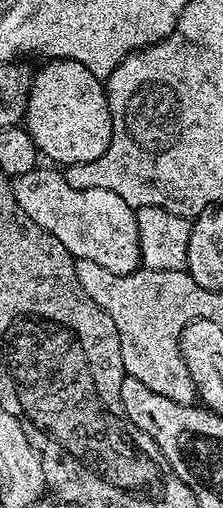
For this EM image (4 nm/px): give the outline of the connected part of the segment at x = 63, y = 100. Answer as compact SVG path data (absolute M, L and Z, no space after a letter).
M53 59L31 76L25 116L27 132L33 137L40 156L48 155L52 164L97 161L109 149L111 140L111 114L104 84L81 61Z

